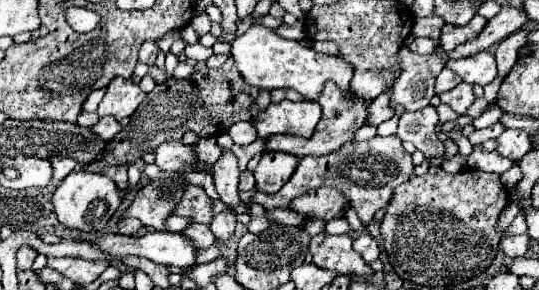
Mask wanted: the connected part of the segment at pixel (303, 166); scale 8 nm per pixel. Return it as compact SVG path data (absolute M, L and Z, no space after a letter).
M374 136L372 140L364 140L364 142L356 142L356 140L348 142L340 150L330 152L326 156L306 156L306 158L302 158L292 180L288 180L284 188L280 188L276 194L256 192L252 196L252 202L258 202L266 210L290 208L288 202L292 198L306 194L308 190L318 188L318 186L332 186L332 188L338 188L346 194L350 206L358 212L362 224L368 224L374 218L374 214L388 204L394 188L398 184L406 182L412 172L414 172L412 158L402 148L400 138L396 138L396 136L388 136L388 138Z

